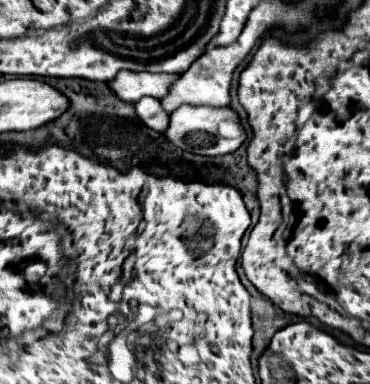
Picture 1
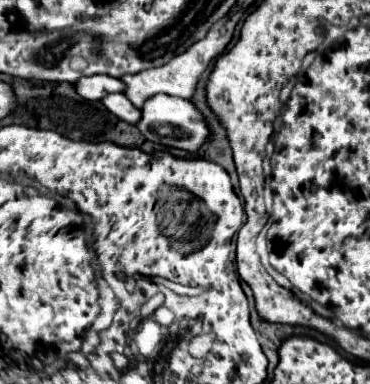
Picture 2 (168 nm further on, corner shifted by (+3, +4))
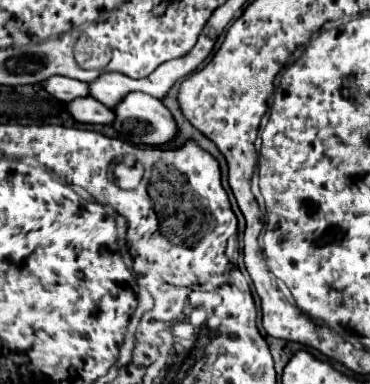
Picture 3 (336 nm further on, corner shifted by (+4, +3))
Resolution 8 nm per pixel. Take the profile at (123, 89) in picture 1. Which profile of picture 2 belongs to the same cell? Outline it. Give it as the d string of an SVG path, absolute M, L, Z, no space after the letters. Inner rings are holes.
M103 74L85 76L75 82L75 92L85 100L101 100L103 96L111 92L121 92L121 90L123 90L123 82L119 78L111 78Z

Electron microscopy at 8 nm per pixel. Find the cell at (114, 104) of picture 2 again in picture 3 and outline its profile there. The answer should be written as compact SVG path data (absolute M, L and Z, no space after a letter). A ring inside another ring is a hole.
M82 97L68 103L68 111L76 121L80 123L92 123L92 125L108 125L116 119L116 113L106 107L100 101L94 101L94 97Z

